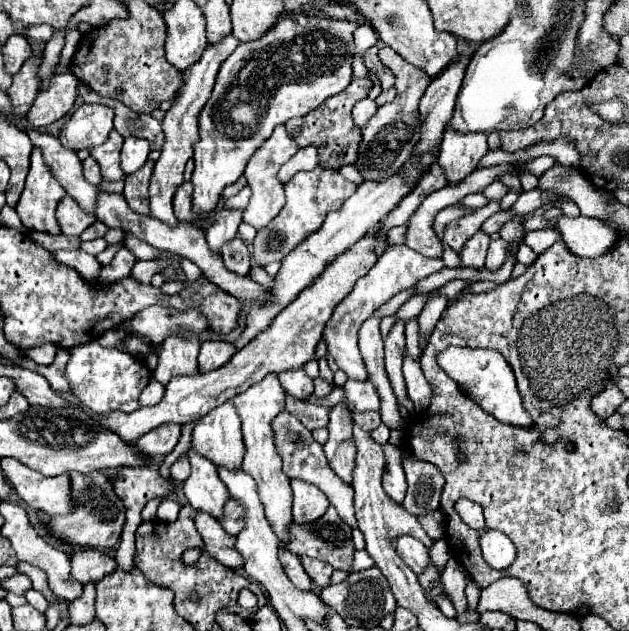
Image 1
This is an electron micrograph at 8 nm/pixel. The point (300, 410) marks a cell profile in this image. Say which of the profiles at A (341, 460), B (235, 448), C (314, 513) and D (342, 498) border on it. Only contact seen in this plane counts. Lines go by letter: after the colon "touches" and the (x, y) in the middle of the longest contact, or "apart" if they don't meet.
A: touches (328, 418)
B: apart
C: apart
D: touches (298, 419)

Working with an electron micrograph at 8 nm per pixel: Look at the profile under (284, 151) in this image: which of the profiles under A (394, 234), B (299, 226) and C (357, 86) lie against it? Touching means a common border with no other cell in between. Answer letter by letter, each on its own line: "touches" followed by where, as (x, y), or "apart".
A: apart
B: touches (279, 211)
C: touches (291, 136)

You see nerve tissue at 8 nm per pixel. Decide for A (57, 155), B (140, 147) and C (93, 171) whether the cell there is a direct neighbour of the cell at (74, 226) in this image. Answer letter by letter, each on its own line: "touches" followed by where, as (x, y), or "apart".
A: touches (79, 204)
B: apart
C: apart

